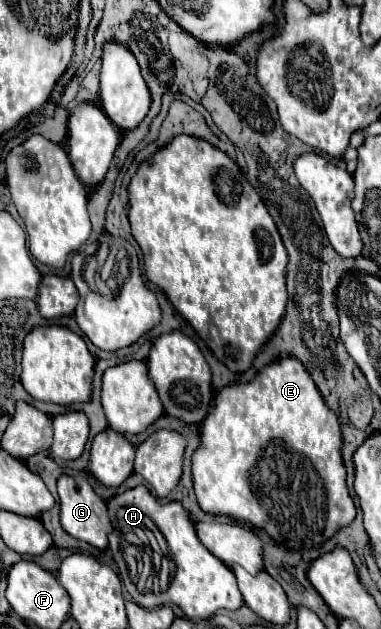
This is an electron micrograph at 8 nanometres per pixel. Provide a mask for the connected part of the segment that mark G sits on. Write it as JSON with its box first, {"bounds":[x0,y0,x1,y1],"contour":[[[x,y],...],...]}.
{"bounds":[57,475,111,549],"contour":[[[61,475],[57,481],[57,493],[59,493],[63,529],[79,541],[85,541],[97,549],[105,549],[107,547],[107,535],[111,533],[111,521],[107,515],[105,501],[79,475]]]}

